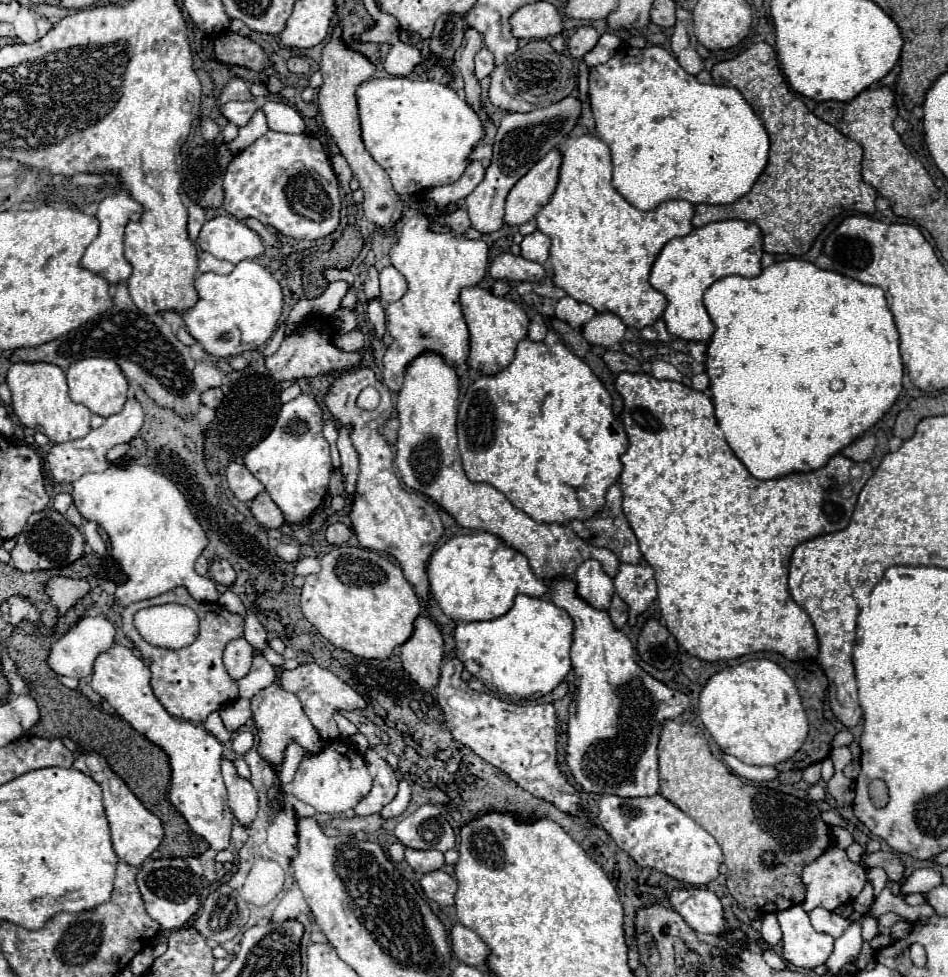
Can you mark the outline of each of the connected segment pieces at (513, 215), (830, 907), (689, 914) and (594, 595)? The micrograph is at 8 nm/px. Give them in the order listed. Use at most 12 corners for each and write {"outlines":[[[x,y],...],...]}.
{"outlines":[[[551,149],[507,195],[505,223],[523,225],[557,189],[561,151]],[[831,845],[805,865],[801,907],[835,911],[853,903],[867,877]],[[675,889],[673,909],[691,929],[725,933],[719,897],[707,889]],[[597,559],[575,573],[577,593],[589,605],[607,609],[613,577]]]}

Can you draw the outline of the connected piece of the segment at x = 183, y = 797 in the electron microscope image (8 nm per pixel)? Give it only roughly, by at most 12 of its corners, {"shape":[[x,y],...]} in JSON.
{"shape":[[129,647],[95,659],[91,687],[171,763],[169,801],[215,851],[233,813],[221,743],[171,717]]}

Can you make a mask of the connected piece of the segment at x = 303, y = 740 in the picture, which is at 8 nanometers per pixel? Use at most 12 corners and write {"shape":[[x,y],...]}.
{"shape":[[275,681],[251,699],[259,753],[283,763],[295,741],[311,753],[325,747],[295,693]]}

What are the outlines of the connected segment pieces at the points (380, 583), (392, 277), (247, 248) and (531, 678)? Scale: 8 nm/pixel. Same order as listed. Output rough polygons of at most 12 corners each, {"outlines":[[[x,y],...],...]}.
{"outlines":[[[337,547],[301,611],[339,649],[385,661],[421,603],[389,557]],[[395,267],[379,273],[381,299],[399,301],[407,293],[407,281]],[[229,215],[207,221],[199,247],[239,263],[265,253],[261,237]],[[517,595],[459,623],[455,655],[509,697],[543,697],[571,671],[573,619]]]}

